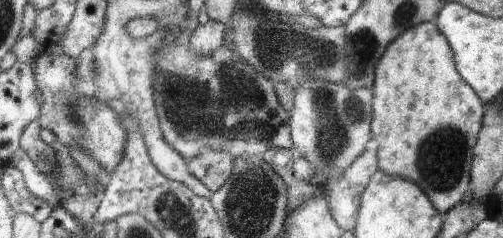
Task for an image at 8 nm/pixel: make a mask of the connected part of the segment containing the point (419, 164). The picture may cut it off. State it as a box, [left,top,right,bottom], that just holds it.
[372,21,484,214]

